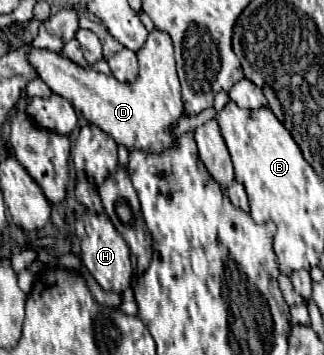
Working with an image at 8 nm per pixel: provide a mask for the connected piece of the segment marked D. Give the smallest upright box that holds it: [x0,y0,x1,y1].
[29,30,183,152]

